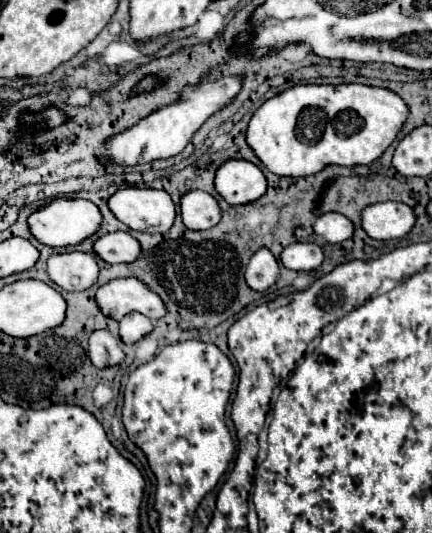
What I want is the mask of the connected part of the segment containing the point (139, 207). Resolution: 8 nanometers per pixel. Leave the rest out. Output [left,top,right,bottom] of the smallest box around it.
[107,187,175,233]

